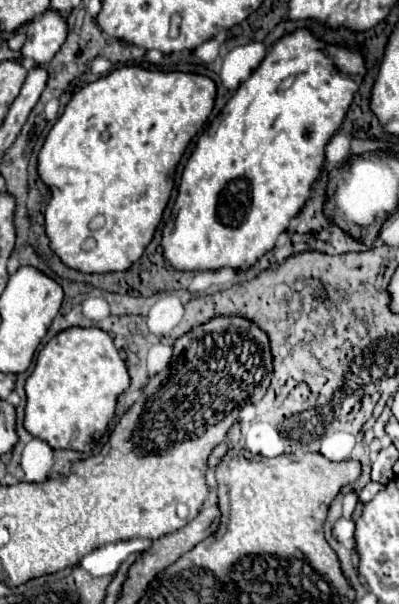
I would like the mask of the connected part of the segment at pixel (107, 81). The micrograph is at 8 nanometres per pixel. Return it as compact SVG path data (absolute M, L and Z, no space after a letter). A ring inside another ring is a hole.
M140 66L116 68L72 96L38 152L38 176L50 188L50 200L44 212L46 236L54 254L68 268L84 274L122 272L142 256L170 200L176 166L190 140L206 124L214 108L214 98L216 84L206 76L154 72ZM102 130L110 130L112 136L108 142L100 140ZM98 216L104 218L104 224L90 230L92 220Z

